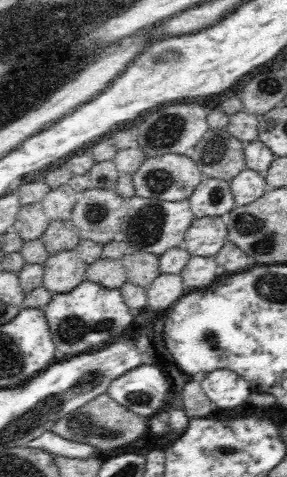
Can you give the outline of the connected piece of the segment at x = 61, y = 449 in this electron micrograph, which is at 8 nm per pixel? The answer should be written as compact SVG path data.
M48 429L38 438L27 442L29 448L40 448L54 457L66 456L78 459L92 459L96 452L92 446L68 440Z

